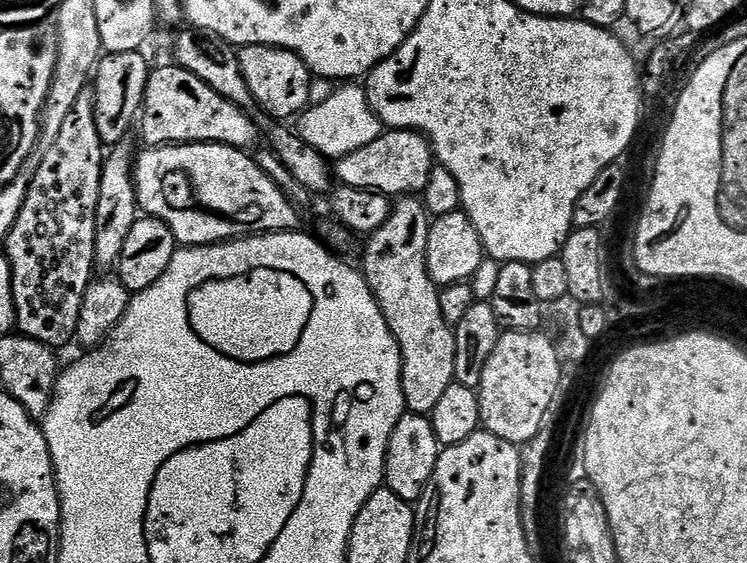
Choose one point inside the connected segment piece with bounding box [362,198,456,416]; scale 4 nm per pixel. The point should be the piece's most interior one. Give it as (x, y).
(395, 268)

